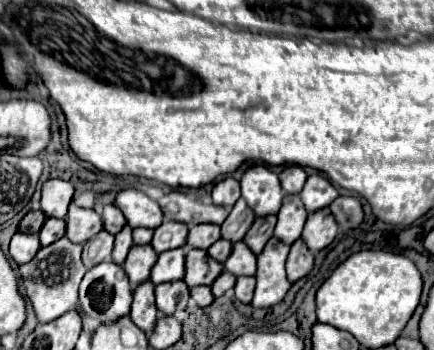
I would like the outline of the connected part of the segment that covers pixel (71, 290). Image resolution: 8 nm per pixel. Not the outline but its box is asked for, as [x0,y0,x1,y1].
[20,236,86,324]

